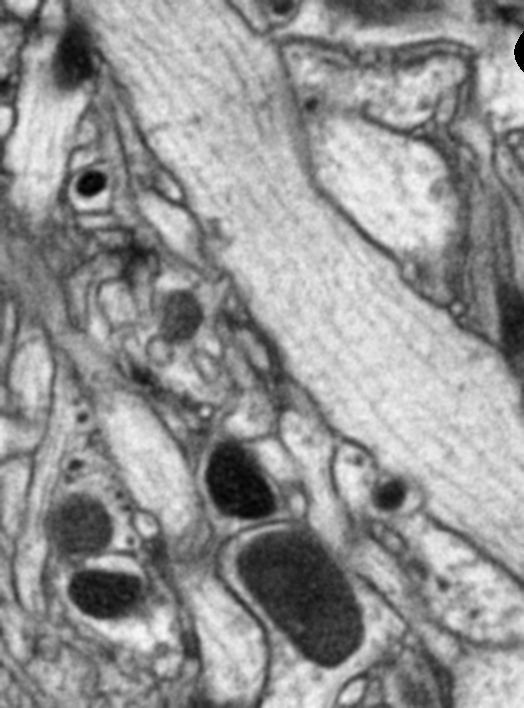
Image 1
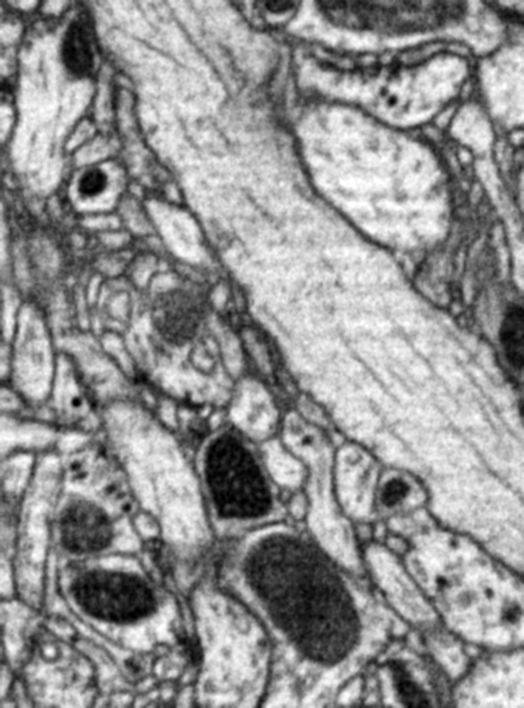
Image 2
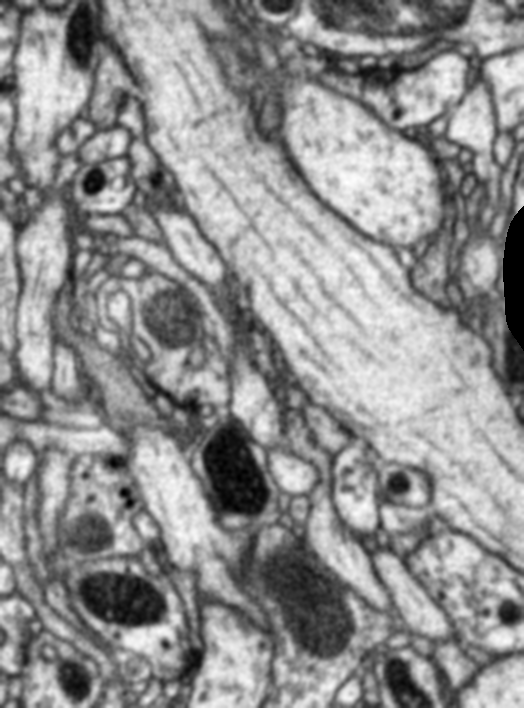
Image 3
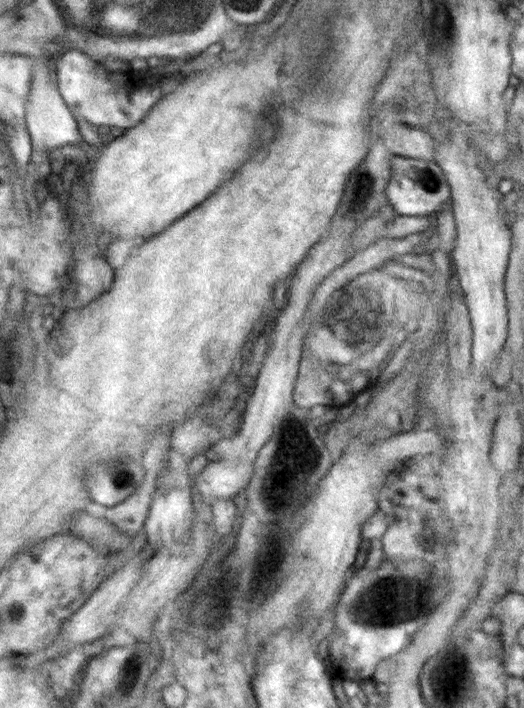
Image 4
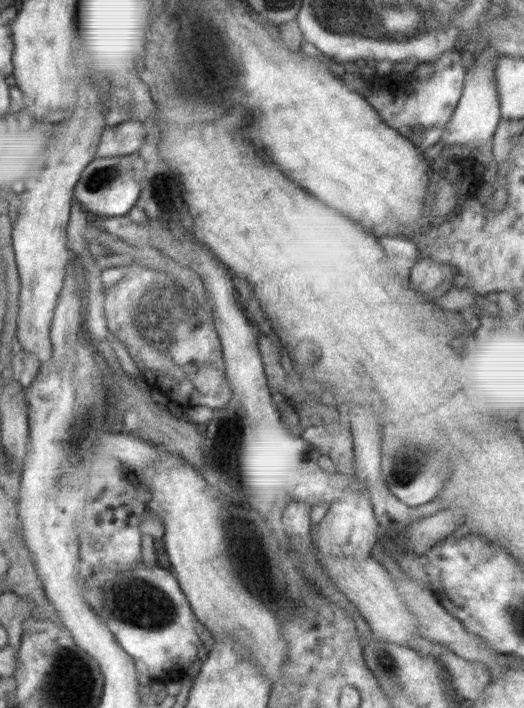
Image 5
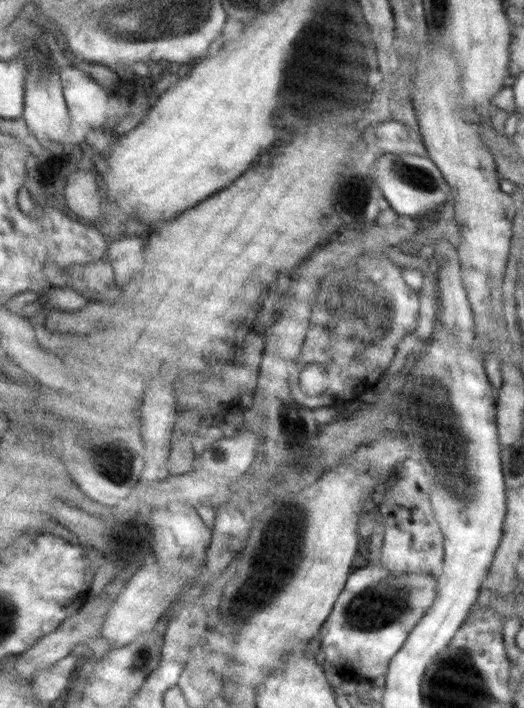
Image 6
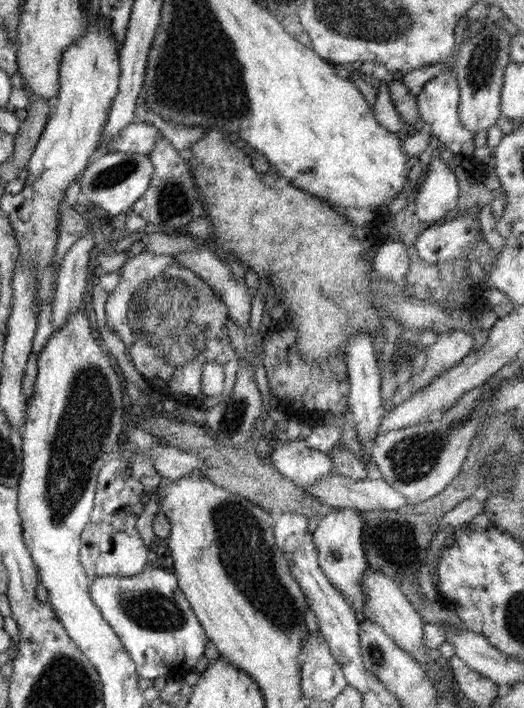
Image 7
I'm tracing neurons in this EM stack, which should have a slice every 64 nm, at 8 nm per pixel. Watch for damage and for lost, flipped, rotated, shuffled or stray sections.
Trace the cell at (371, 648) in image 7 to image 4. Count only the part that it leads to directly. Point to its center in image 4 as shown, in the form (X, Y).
(112, 685)

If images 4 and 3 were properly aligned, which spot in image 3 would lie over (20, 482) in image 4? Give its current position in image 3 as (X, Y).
(503, 482)

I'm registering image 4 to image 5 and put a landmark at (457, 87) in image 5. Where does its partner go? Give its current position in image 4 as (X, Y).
(66, 87)

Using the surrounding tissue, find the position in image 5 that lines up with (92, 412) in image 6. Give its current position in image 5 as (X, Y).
(431, 412)

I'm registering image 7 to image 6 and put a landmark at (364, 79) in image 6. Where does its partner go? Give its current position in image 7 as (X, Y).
(159, 79)

